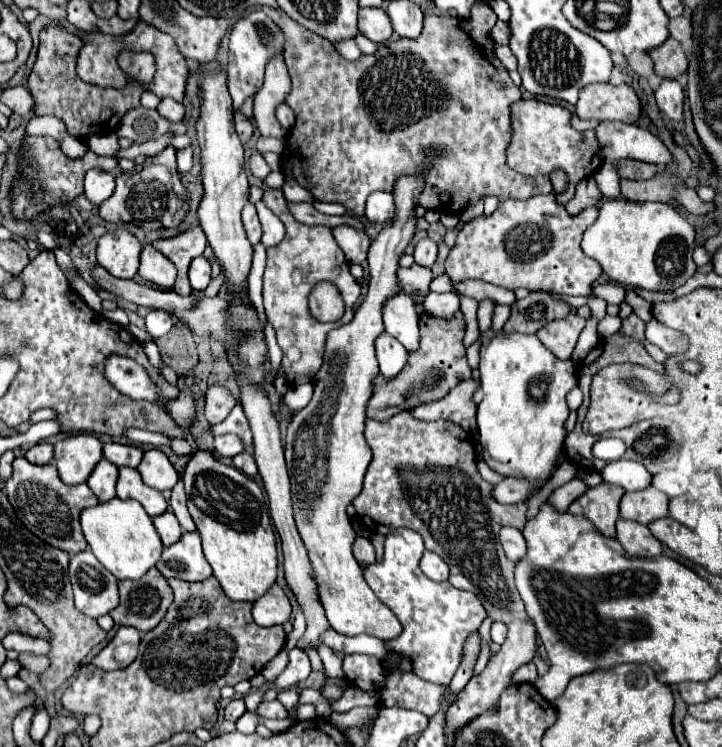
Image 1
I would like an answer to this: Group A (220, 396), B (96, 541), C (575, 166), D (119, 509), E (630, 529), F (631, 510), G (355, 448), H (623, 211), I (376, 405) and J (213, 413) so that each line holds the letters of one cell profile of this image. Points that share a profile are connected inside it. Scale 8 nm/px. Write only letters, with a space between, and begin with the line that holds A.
A J
B D
C
E
F
G
H
I

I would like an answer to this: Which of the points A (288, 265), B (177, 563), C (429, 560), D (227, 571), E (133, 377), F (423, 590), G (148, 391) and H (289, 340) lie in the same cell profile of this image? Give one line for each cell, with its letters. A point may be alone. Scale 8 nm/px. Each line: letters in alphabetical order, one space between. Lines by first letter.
A H
B
C
D
E G
F

